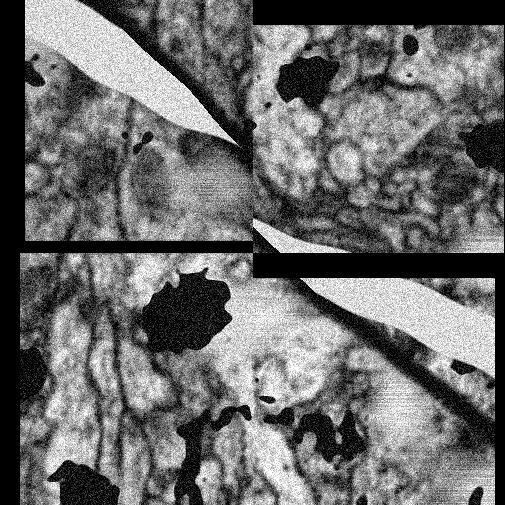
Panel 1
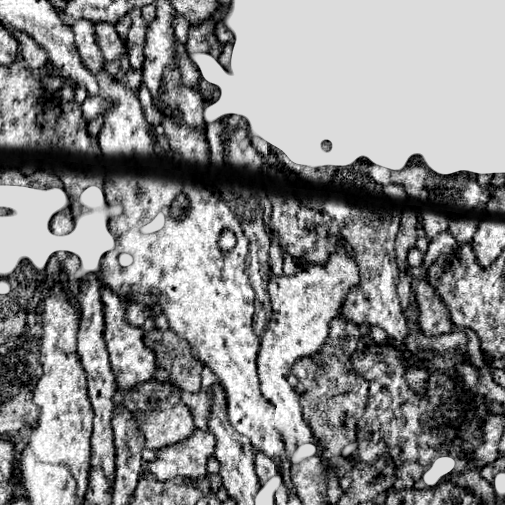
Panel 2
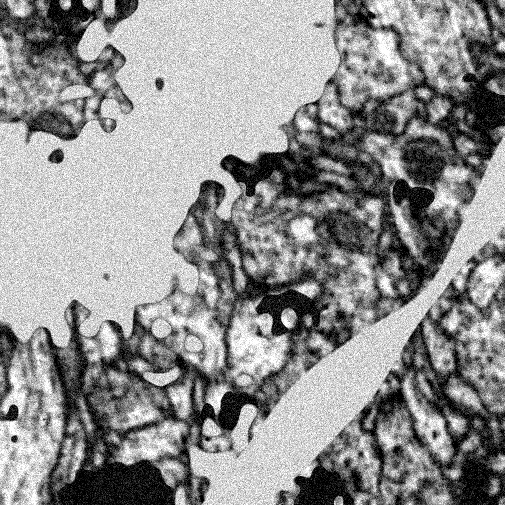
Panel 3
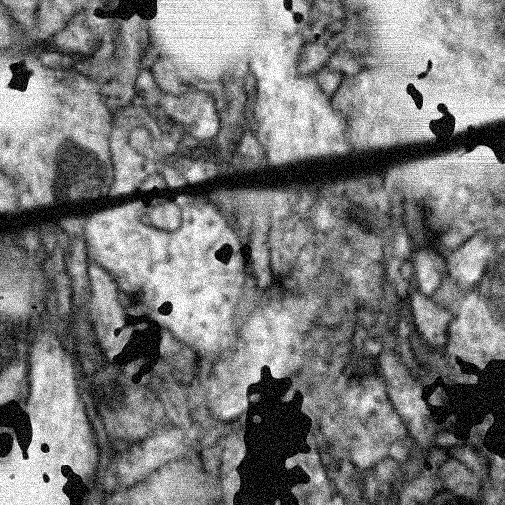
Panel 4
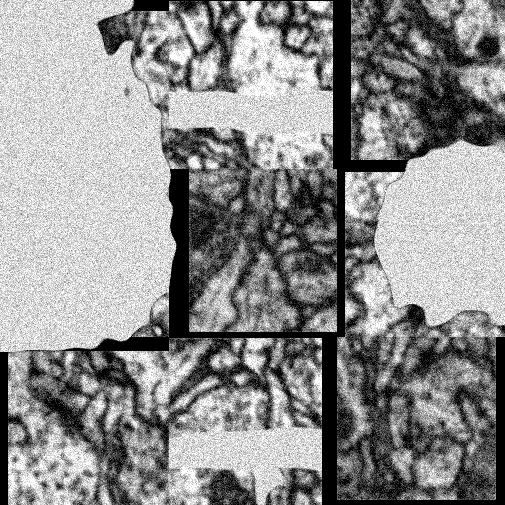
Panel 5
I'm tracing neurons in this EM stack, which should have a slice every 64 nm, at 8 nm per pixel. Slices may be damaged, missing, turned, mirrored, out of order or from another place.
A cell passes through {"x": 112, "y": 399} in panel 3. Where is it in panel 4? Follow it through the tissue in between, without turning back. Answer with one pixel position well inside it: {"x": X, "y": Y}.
{"x": 128, "y": 410}

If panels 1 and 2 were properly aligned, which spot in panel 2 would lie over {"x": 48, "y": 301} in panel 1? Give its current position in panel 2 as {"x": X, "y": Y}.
{"x": 39, "y": 278}

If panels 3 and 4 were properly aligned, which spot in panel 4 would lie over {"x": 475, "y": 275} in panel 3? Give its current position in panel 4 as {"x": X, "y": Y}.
{"x": 466, "y": 250}

